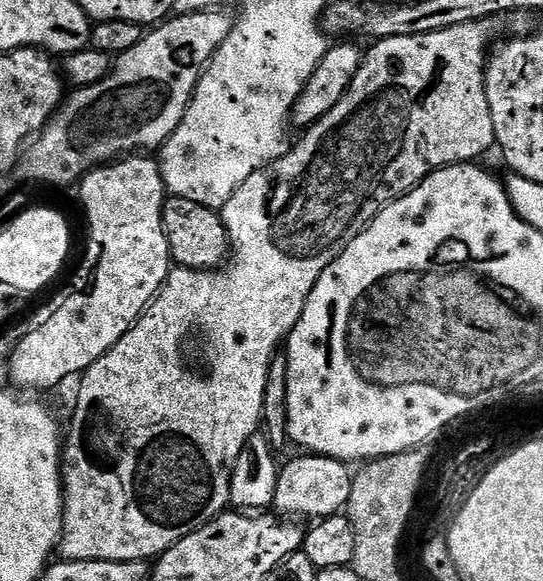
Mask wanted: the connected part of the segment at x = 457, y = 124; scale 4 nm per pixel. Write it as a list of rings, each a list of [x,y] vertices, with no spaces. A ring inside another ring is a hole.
[[[481,19],[475,23],[465,23],[464,25],[452,25],[452,29],[440,29],[436,33],[424,33],[423,35],[413,35],[412,37],[388,37],[387,39],[377,40],[373,44],[374,48],[371,51],[367,50],[362,57],[362,64],[356,73],[356,77],[352,77],[352,85],[348,85],[348,93],[344,93],[344,97],[340,97],[340,102],[332,108],[329,113],[324,113],[324,117],[320,117],[320,121],[316,121],[312,126],[305,128],[301,132],[302,140],[298,144],[291,146],[285,155],[275,159],[273,163],[268,163],[261,167],[258,171],[252,173],[252,177],[248,177],[248,181],[244,181],[236,189],[236,193],[232,193],[232,197],[228,197],[228,201],[220,208],[222,224],[226,227],[226,232],[230,238],[232,254],[229,256],[228,262],[221,269],[212,271],[197,271],[191,267],[175,266],[164,281],[164,285],[159,289],[158,295],[146,307],[146,312],[135,321],[128,329],[128,333],[124,333],[124,337],[120,337],[120,341],[116,341],[116,345],[112,345],[112,349],[108,349],[108,353],[104,353],[104,357],[100,357],[95,361],[89,369],[83,371],[78,383],[78,400],[74,403],[74,416],[70,419],[70,431],[65,432],[64,446],[62,449],[62,538],[59,539],[56,548],[57,554],[66,561],[120,561],[121,563],[141,563],[143,561],[157,560],[159,555],[163,555],[168,549],[172,549],[172,545],[176,545],[184,537],[191,535],[193,531],[200,530],[204,525],[208,525],[213,519],[217,519],[219,515],[227,510],[230,501],[230,482],[232,481],[232,469],[236,469],[236,459],[240,457],[240,453],[244,449],[244,445],[253,435],[259,434],[262,427],[262,410],[264,409],[264,385],[268,385],[268,369],[272,365],[275,355],[279,354],[280,348],[283,346],[284,340],[289,336],[290,330],[296,325],[296,321],[300,321],[300,313],[304,313],[304,305],[308,301],[308,297],[312,293],[312,289],[316,285],[316,281],[320,281],[320,273],[324,273],[324,269],[328,269],[328,265],[332,265],[332,261],[336,261],[336,257],[340,257],[340,253],[344,253],[344,249],[348,249],[348,245],[361,233],[363,229],[383,209],[388,206],[392,200],[399,199],[402,195],[422,184],[432,172],[437,171],[439,167],[451,167],[457,163],[473,163],[481,160],[481,155],[485,151],[494,151],[496,144],[494,142],[494,126],[492,125],[492,113],[488,109],[488,97],[486,96],[486,65],[488,62],[488,52],[491,50],[490,38],[494,35],[493,19]],[[193,335],[198,335],[198,347],[202,350],[202,372],[193,371],[190,368],[190,363],[186,360],[186,342]]]

